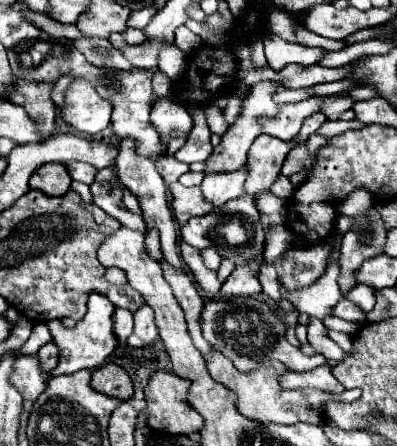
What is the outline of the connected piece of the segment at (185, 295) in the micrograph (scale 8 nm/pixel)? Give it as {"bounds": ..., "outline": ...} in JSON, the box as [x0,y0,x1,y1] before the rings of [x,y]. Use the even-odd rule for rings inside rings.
{"bounds":[161,262,209,355],"outline":[[[161,262],[161,268],[165,279],[171,285],[172,291],[185,313],[187,329],[189,335],[195,343],[195,347],[207,355],[209,353],[209,343],[201,335],[201,325],[199,317],[204,305],[203,298],[196,289],[195,284],[183,270],[177,270],[166,262]]]}

